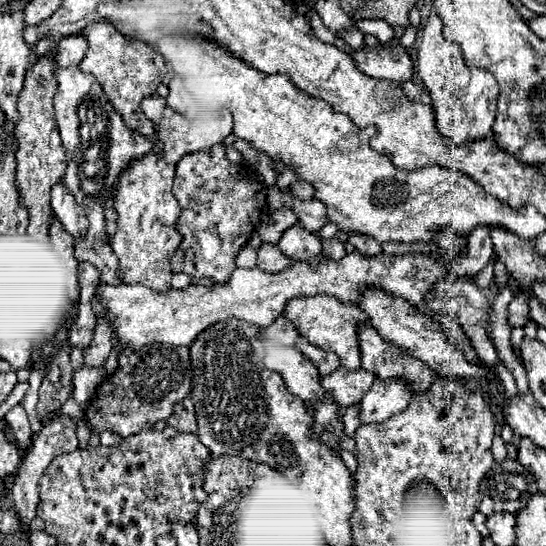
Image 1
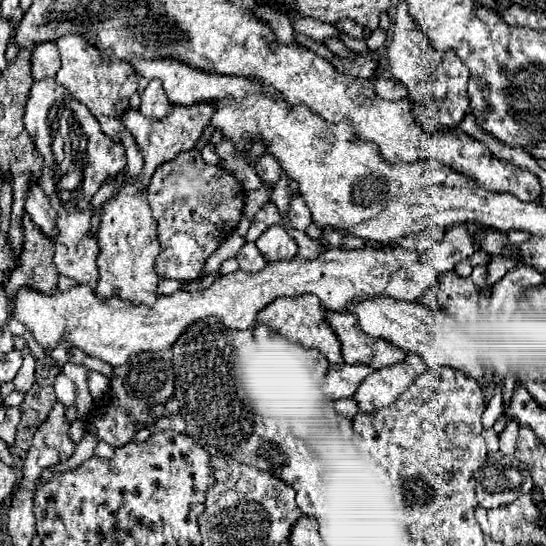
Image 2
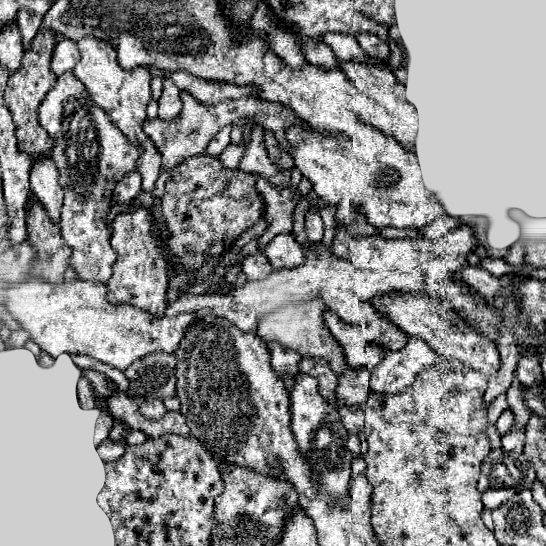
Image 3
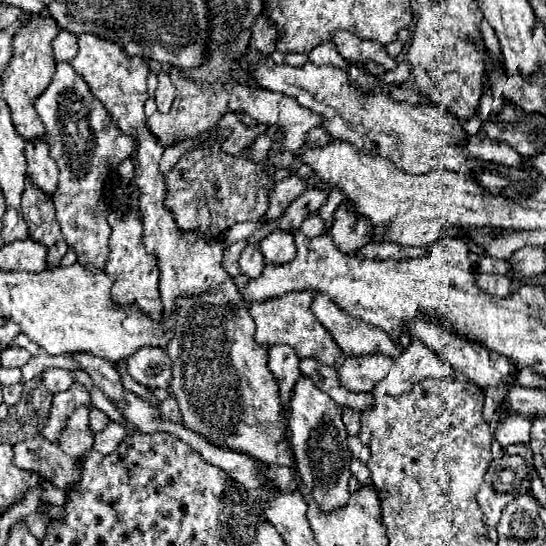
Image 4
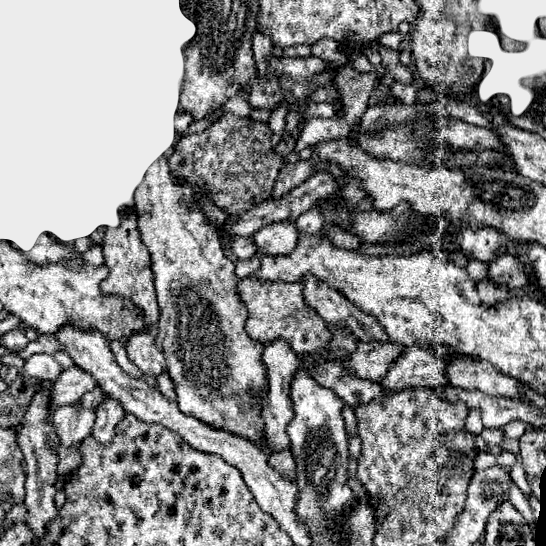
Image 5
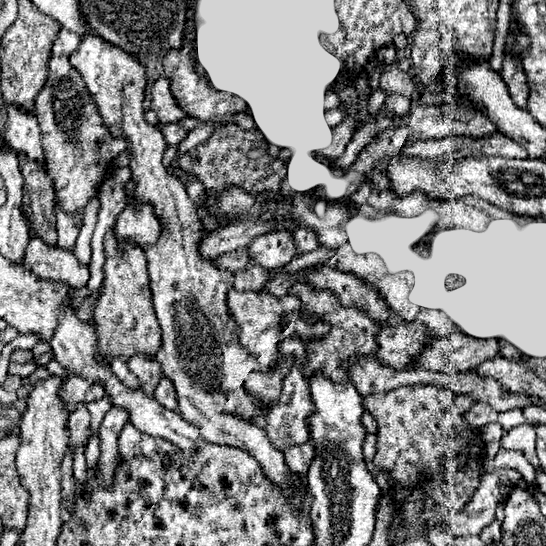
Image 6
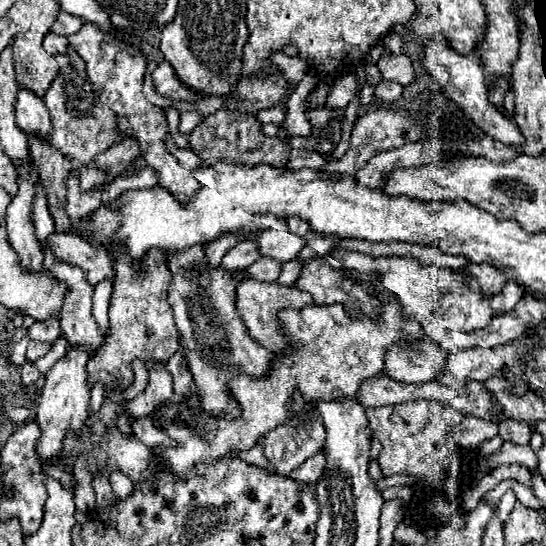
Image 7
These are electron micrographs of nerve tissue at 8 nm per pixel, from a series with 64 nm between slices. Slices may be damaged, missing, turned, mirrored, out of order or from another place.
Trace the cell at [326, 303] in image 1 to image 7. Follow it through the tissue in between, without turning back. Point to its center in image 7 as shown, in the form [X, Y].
[258, 303]

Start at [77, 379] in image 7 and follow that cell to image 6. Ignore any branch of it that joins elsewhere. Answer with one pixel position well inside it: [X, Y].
[45, 427]

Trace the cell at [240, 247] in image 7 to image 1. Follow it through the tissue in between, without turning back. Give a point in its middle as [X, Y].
[270, 259]

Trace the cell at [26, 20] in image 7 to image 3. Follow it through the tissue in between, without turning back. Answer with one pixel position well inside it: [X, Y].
[26, 89]

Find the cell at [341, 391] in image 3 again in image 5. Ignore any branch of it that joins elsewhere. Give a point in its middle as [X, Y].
[371, 362]

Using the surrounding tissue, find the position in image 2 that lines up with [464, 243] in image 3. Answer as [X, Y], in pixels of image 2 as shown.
[451, 251]

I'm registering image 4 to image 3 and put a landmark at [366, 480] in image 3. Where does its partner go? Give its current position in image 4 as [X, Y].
[368, 485]

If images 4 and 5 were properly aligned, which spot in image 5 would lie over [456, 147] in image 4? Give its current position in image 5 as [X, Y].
[455, 140]

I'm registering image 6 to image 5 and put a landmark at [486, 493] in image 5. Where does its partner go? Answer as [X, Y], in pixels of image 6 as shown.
[501, 482]

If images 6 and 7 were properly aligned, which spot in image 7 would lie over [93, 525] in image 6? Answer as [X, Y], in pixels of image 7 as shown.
[107, 521]

